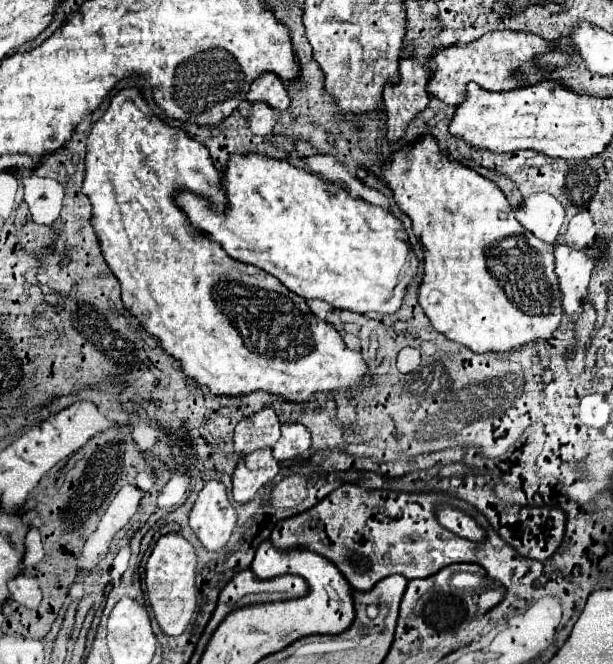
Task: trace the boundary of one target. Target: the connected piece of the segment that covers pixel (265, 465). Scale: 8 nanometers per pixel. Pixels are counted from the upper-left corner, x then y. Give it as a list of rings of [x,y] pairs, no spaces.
[[[259,448],[237,462],[233,472],[233,498],[235,502],[249,502],[267,482],[279,472],[279,462],[273,458],[271,448]]]

